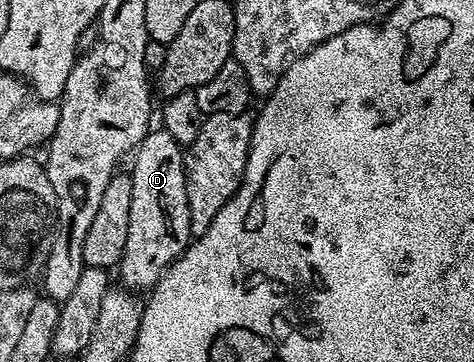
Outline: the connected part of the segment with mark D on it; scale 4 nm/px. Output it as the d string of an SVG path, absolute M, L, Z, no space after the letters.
M157 127L145 134L144 139L136 145L132 157L131 215L127 219L127 247L123 247L119 266L120 284L130 291L138 291L137 289L149 291L165 274L169 264L189 246L191 240L189 204L185 186L185 155L182 146L177 145L175 139L171 139L171 135L166 133L164 128Z

